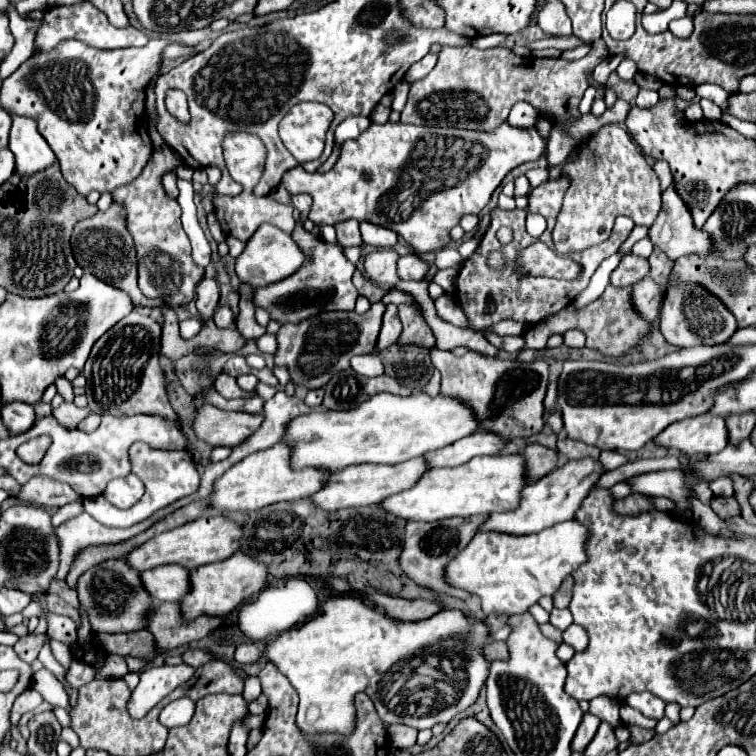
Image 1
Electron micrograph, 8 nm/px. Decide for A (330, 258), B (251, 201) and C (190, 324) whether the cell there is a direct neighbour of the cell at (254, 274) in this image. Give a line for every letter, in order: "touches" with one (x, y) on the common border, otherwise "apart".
A: touches (296, 270)
B: touches (280, 228)
C: apart

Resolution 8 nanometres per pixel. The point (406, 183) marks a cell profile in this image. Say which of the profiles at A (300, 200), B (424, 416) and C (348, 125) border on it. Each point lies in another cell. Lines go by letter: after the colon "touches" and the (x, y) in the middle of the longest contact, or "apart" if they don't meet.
A: touches (311, 200)
B: apart
C: touches (358, 136)

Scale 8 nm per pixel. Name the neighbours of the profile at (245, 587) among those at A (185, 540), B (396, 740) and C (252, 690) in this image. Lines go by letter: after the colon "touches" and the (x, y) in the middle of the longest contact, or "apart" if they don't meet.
A: touches (215, 561)
B: apart
C: apart

